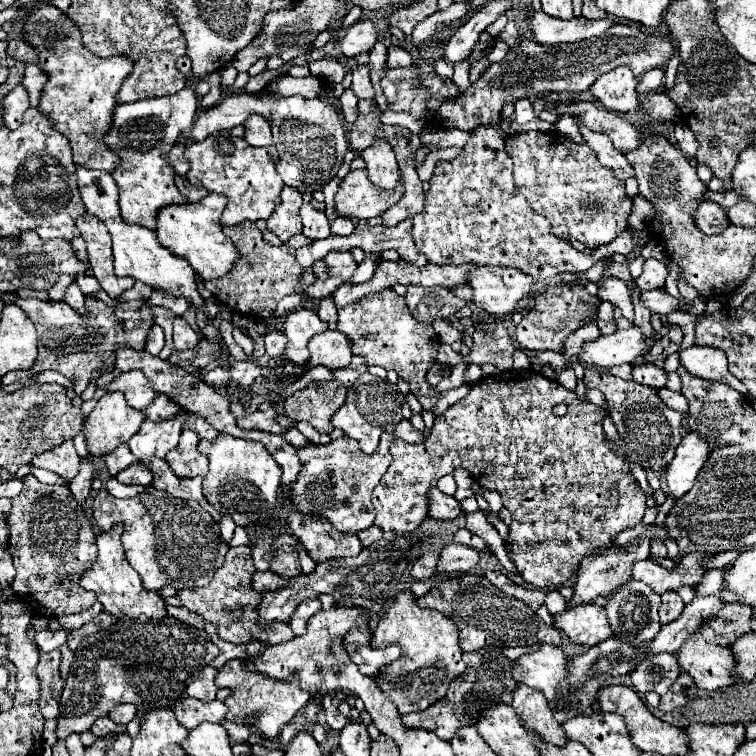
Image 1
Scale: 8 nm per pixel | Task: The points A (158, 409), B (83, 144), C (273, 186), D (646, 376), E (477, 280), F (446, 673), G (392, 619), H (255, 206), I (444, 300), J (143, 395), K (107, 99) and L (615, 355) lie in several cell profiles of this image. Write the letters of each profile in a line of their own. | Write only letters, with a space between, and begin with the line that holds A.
A
B K
C H
D
E
F G
I
J
L

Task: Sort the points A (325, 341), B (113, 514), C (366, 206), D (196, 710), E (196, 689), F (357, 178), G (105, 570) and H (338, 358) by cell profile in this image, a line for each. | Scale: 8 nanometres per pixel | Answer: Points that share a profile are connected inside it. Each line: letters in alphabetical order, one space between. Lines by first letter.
A H
B
C F
D
E
G

